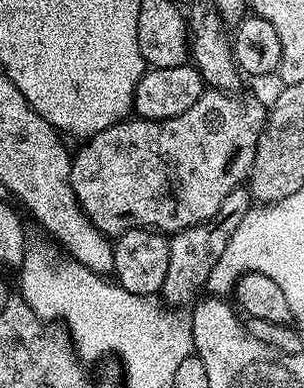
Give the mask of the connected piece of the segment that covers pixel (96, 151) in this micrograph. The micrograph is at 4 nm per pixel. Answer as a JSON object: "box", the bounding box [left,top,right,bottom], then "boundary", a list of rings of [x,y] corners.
{"box":[71,89,268,237],"boundary":[[[207,89],[185,113],[172,119],[128,117],[90,136],[71,161],[71,188],[83,212],[108,237],[124,235],[134,227],[174,233],[214,217],[225,197],[250,176],[259,134],[268,108],[259,99],[238,99],[238,94]]]}

